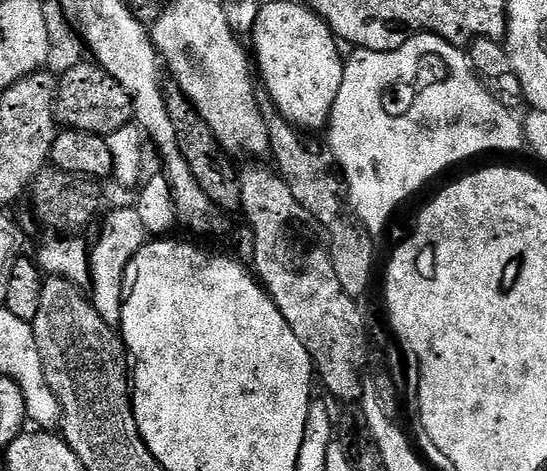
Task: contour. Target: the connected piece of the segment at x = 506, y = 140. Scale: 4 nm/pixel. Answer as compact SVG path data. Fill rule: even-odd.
M416 32L397 50L378 52L368 48L355 48L352 56L346 57L341 78L341 90L337 90L337 102L333 102L331 118L327 122L325 135L331 143L330 155L341 173L349 207L358 223L368 232L378 234L387 228L391 215L410 198L419 192L434 176L442 174L446 168L467 160L470 156L479 156L482 152L519 152L525 148L523 126L520 117L512 109L501 106L489 90L471 70L468 57L462 47L442 40L432 32ZM426 56L436 56L444 60L455 73L423 88L415 96L415 101L400 116L394 116L383 105L383 95L402 78L418 66L419 60Z

